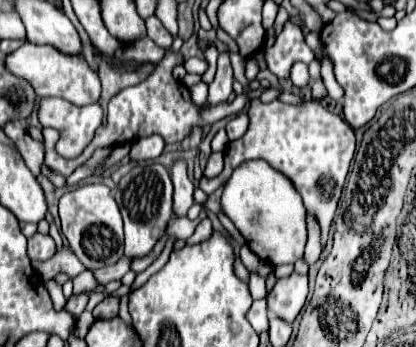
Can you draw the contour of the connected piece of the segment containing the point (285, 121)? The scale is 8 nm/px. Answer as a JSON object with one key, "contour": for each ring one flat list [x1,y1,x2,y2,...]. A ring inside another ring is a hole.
{"contour":[[255,98,251,100,249,128,245,136,227,144,223,172,215,178,203,176,199,188,205,194,213,194,219,186,227,182,227,178,239,164,263,158,277,172,285,174,295,184,295,190,303,196,307,214,311,214,321,228,321,246,325,248,329,228,333,224,337,204,341,198,341,190,349,172,349,164,353,160,353,152,355,152,353,128,341,116,325,110,319,102,305,100,301,104,283,104,279,100,273,100,269,104,263,104]]}

